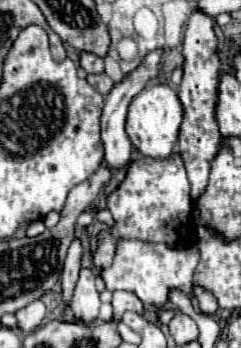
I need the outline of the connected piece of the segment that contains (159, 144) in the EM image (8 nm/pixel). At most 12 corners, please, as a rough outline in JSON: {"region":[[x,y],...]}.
{"region":[[169,84],[131,100],[127,136],[141,154],[173,152],[183,106]]}

